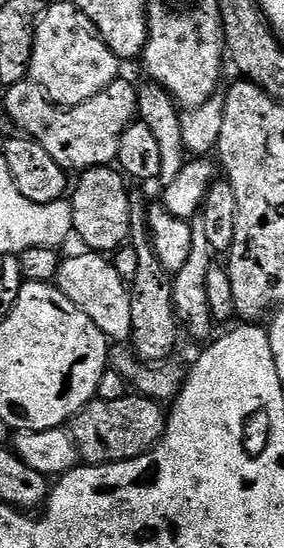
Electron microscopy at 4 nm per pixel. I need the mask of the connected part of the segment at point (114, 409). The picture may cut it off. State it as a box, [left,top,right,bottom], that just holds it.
[69,395,167,465]

